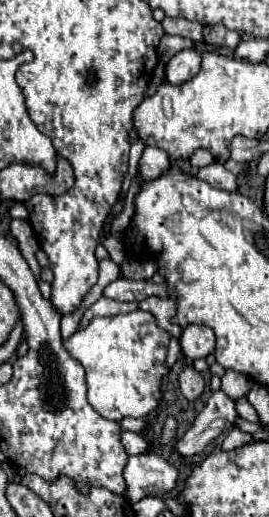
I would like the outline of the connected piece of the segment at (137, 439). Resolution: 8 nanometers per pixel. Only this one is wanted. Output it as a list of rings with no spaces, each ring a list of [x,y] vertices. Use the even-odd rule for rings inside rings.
[[[122,431],[120,439],[122,439],[122,445],[124,445],[128,455],[140,455],[148,447],[146,439],[142,435],[138,435],[138,433],[132,433],[132,431]]]

